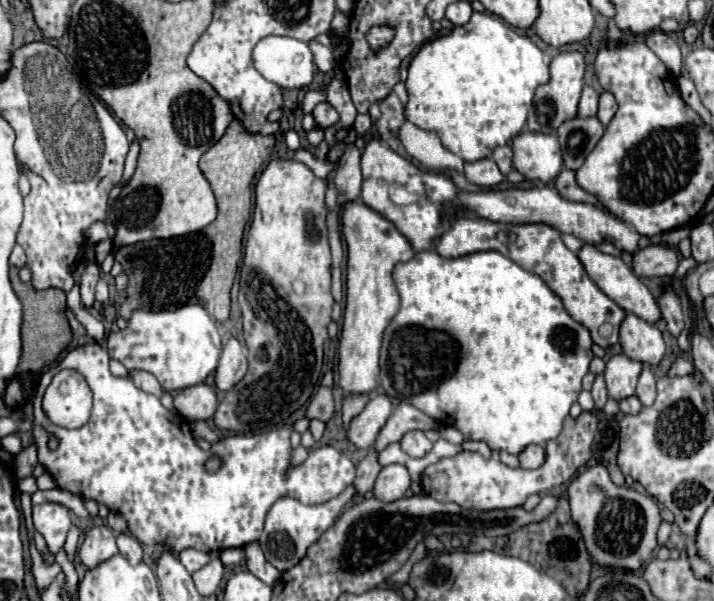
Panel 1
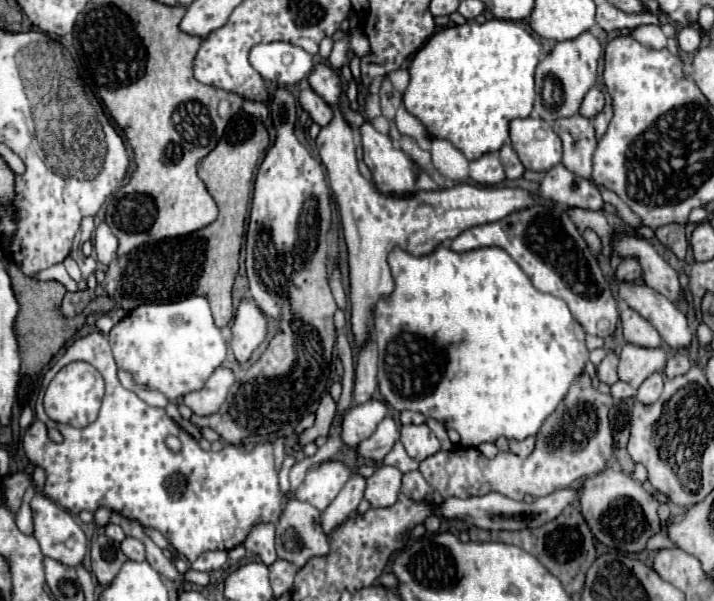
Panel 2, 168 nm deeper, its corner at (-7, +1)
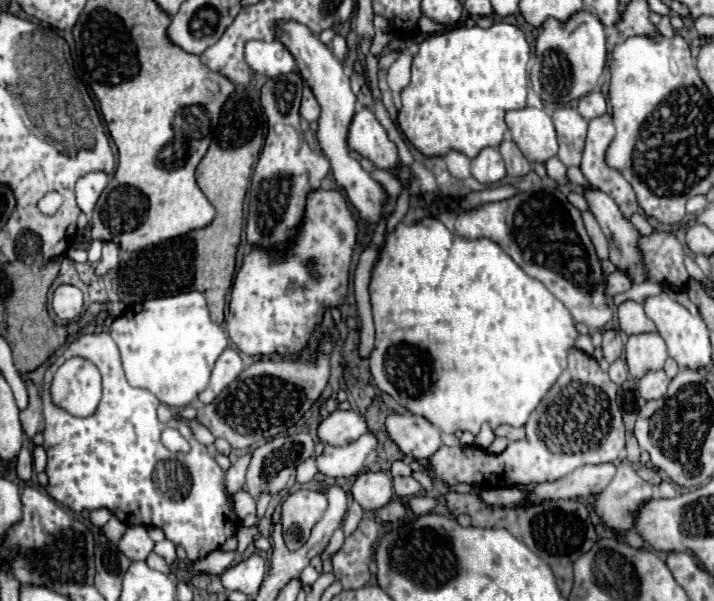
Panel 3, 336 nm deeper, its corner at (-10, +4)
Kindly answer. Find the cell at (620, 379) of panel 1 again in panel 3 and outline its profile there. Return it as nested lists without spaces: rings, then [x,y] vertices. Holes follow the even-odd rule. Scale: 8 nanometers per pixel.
[[[658,332],[628,336],[626,362],[632,378],[642,378],[650,370],[662,370],[666,358],[666,344]]]

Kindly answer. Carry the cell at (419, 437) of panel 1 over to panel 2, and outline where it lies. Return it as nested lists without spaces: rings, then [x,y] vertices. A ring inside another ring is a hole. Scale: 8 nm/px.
[[[403,425],[401,443],[403,443],[405,451],[417,461],[427,459],[441,449],[437,437],[431,433],[431,429],[427,425]]]

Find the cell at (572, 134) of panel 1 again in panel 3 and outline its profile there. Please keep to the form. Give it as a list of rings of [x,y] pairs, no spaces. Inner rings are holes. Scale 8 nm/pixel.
[[[556,108],[552,114],[558,134],[558,158],[564,166],[578,166],[586,140],[588,122],[574,108]]]

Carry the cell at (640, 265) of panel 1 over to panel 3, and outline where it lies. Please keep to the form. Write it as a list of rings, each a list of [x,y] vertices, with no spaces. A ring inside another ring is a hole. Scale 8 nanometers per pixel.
[[[612,272],[606,278],[606,294],[608,296],[616,296],[620,292],[626,292],[626,290],[630,290],[630,286],[632,286],[632,280],[622,272]]]

